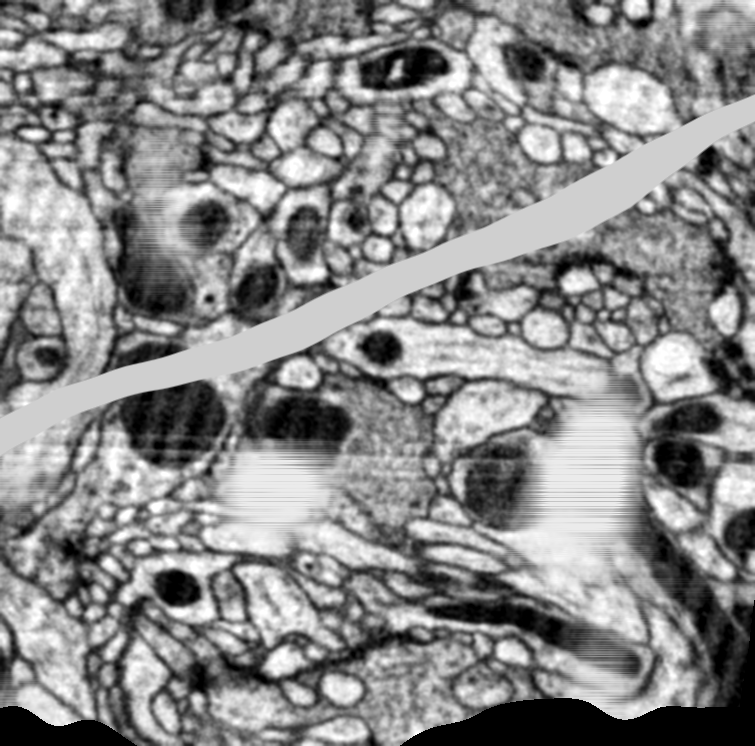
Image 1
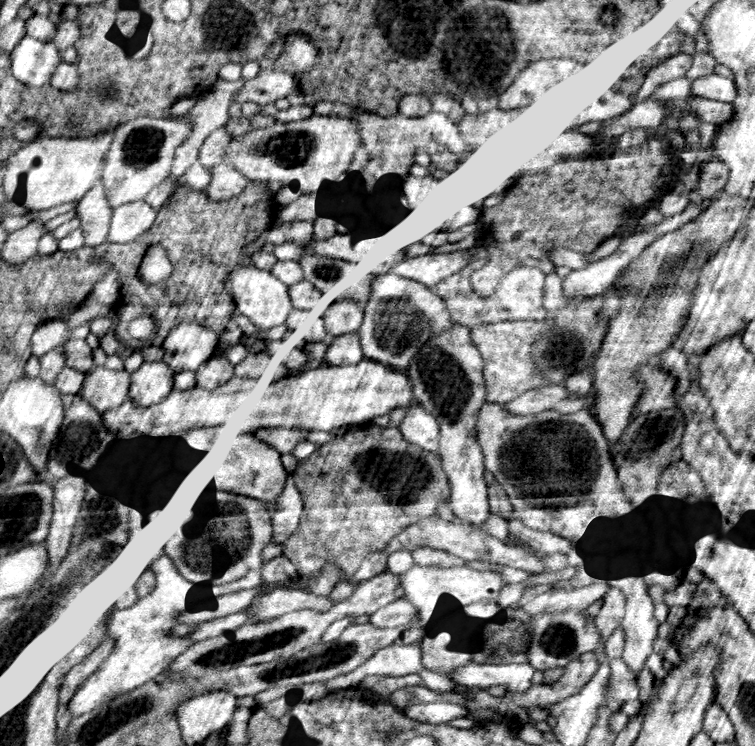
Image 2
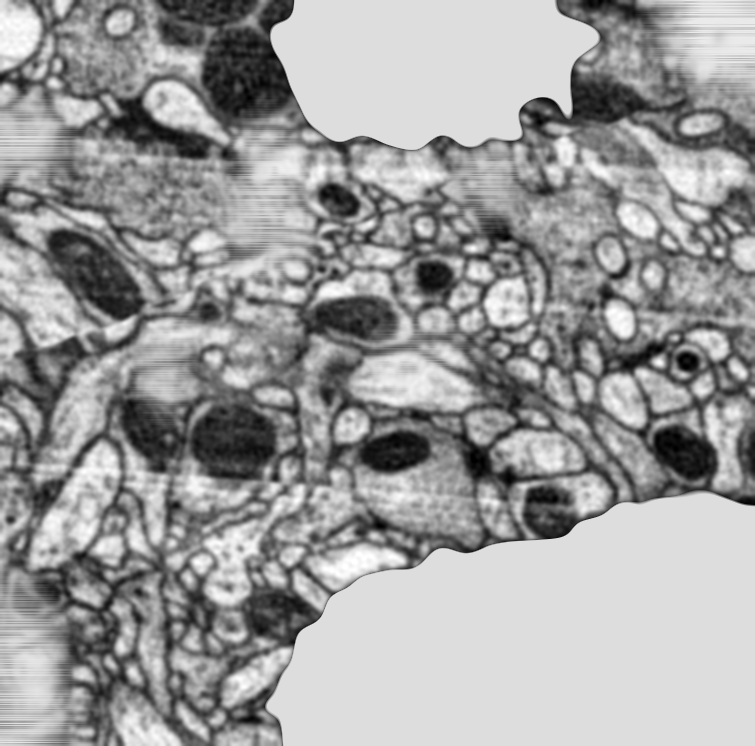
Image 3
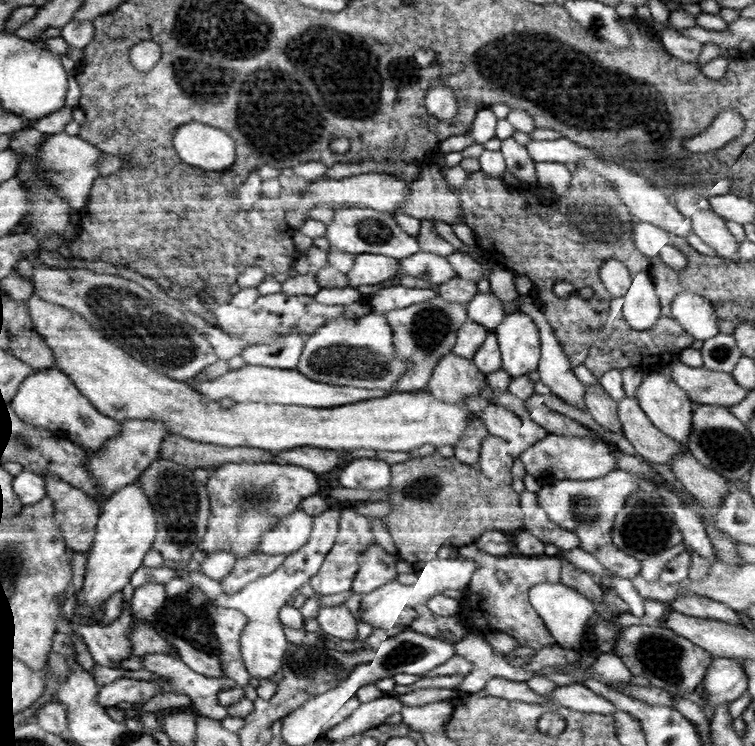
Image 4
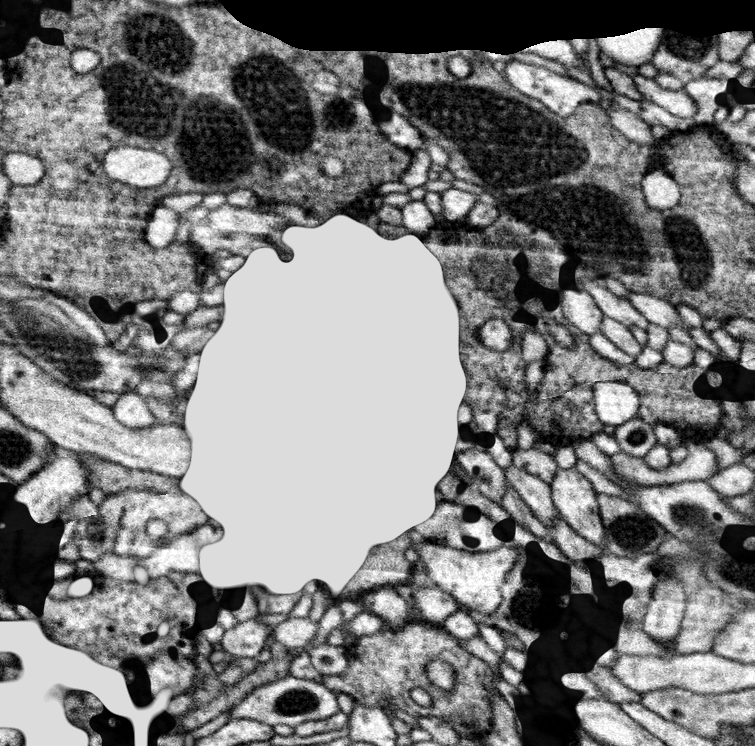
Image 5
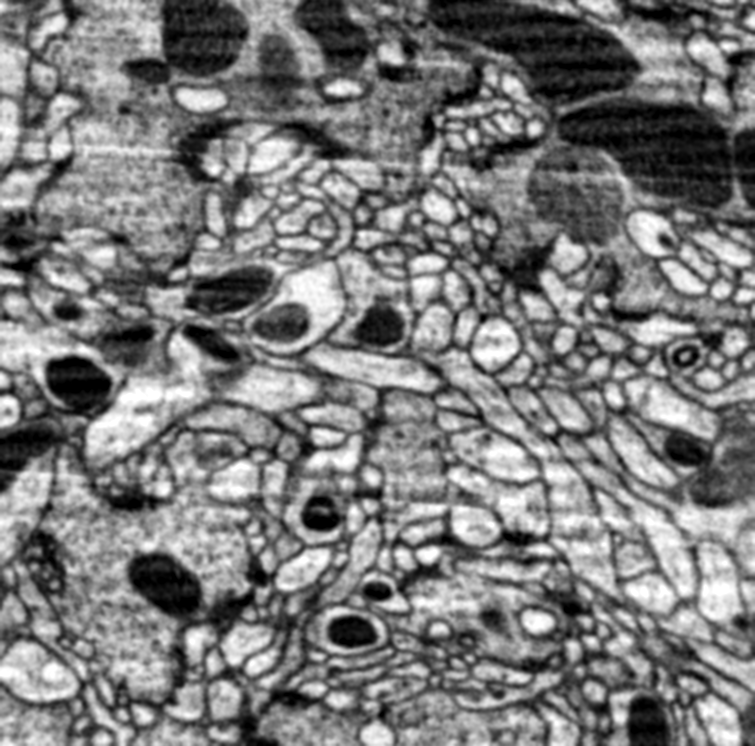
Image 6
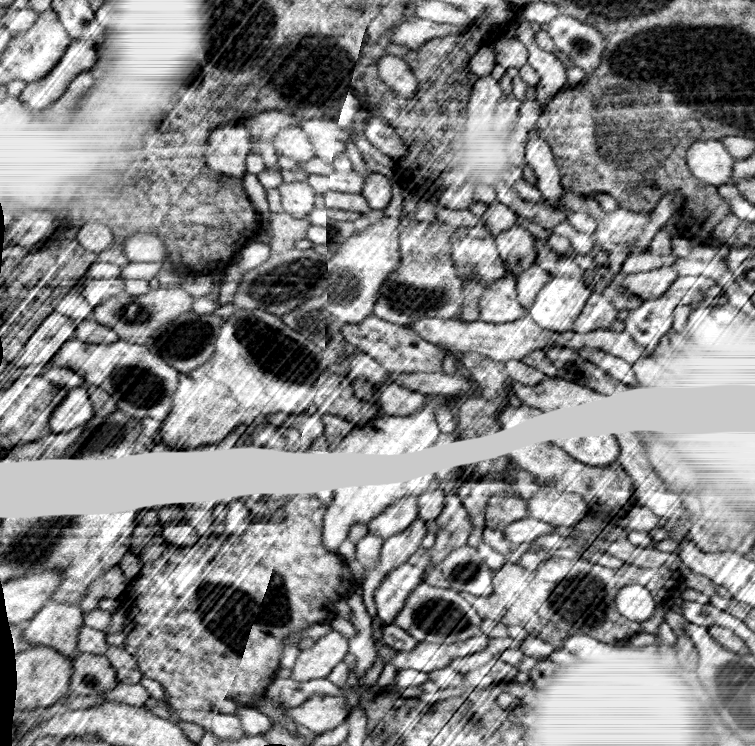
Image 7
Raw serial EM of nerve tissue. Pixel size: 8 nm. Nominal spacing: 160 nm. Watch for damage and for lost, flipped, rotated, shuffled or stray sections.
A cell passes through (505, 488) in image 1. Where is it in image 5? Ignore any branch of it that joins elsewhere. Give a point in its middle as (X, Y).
(475, 580)

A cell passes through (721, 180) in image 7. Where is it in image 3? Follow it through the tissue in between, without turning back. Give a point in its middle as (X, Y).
(636, 219)

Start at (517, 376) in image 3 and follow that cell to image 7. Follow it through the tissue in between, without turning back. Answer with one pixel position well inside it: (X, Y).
(618, 368)

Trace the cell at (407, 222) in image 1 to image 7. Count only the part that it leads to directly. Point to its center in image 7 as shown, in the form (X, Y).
(560, 303)

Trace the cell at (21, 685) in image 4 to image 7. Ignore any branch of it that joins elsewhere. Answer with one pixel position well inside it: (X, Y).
(58, 625)

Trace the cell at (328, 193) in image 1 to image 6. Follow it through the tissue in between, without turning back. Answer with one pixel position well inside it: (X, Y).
(311, 301)

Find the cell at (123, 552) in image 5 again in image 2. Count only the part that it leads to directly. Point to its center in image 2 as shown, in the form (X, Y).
(554, 467)

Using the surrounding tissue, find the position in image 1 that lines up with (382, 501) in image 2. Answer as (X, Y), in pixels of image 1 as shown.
(337, 450)

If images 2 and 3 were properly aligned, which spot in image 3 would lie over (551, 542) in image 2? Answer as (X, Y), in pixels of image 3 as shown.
(234, 522)

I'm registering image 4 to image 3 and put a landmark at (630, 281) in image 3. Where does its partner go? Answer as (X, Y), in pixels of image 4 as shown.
(655, 279)

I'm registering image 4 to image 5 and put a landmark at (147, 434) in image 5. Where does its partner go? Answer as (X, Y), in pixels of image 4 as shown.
(246, 412)

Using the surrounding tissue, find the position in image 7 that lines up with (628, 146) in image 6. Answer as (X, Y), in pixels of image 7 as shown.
(678, 77)

